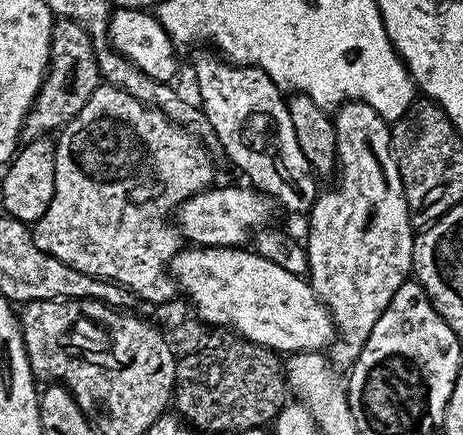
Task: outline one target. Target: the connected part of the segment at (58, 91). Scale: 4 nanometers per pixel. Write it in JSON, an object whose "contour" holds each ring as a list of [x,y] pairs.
{"contour":[[[55,17],[51,23],[47,72],[43,74],[41,87],[19,131],[20,142],[26,143],[38,137],[46,137],[54,134],[60,127],[68,125],[81,111],[81,107],[89,103],[89,95],[93,95],[93,91],[100,84],[93,43],[85,27],[68,17]]]}

